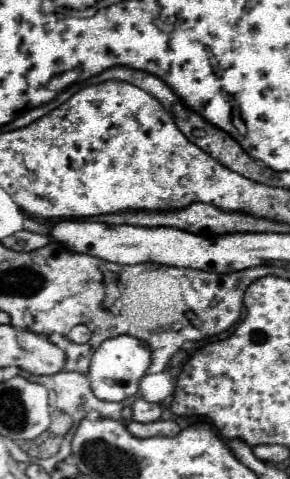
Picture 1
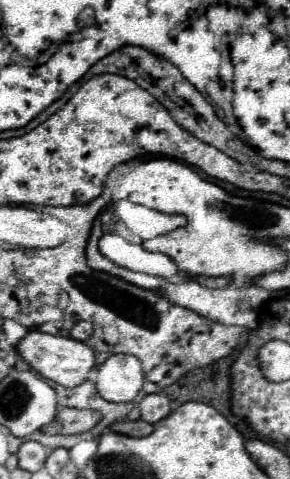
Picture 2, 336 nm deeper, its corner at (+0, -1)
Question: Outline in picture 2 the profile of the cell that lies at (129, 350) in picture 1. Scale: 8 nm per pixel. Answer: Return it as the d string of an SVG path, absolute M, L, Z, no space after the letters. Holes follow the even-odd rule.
M112 354L100 368L96 368L94 382L104 400L132 402L144 384L142 364L136 356Z

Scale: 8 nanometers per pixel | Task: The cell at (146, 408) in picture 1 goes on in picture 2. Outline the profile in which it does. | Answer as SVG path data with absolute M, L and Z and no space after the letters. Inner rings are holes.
M162 392L144 396L138 406L140 406L142 420L144 420L144 422L150 422L150 424L160 422L160 420L166 418L168 412L170 412L170 400L168 400L168 396L162 394Z

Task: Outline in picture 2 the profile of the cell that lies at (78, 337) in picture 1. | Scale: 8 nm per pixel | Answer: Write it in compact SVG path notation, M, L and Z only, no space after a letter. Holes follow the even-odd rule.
M78 322L72 330L70 330L70 336L74 340L88 340L92 336L92 324L90 322Z

